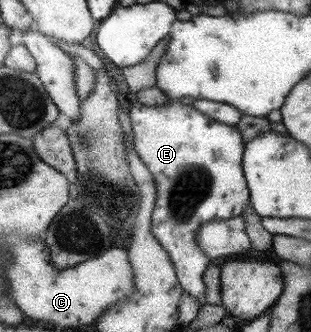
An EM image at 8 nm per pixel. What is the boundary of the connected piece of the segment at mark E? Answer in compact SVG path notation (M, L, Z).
M179 99L167 100L167 104L163 104L163 106L145 106L145 104L141 104L141 102L137 101L131 108L129 116L132 122L131 137L135 149L139 153L141 160L147 165L149 172L152 172L157 184L156 209L152 213L152 229L154 236L156 236L156 240L164 246L164 249L170 254L170 257L172 257L183 290L189 292L193 298L197 298L197 302L201 302L199 303L199 306L205 306L206 282L204 281L204 276L208 267L211 266L209 264L211 258L205 256L205 254L202 253L201 248L199 248L199 245L196 244L196 234L207 222L212 222L213 220L225 220L243 215L244 209L248 208L249 204L251 204L251 192L248 188L248 182L245 178L243 169L244 150L246 145L244 144L241 132L237 130L236 126L229 126L228 124L213 120L212 117L207 116L207 114L203 112L199 112L199 110L193 108L191 105L183 104Z

